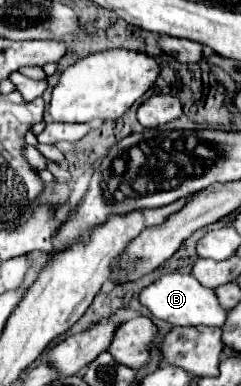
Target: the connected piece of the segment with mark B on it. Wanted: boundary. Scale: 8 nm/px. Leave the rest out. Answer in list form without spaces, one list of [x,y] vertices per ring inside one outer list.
[[[163,274],[159,280],[155,280],[153,284],[149,284],[147,288],[141,290],[139,294],[139,302],[159,320],[165,320],[173,326],[223,326],[225,322],[225,312],[219,302],[217,296],[211,288],[201,286],[191,274]]]

